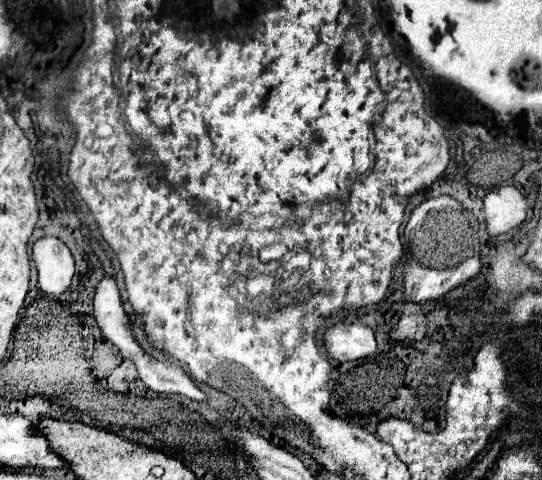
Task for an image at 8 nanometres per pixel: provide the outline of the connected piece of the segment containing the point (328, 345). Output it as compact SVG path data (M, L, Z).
M337 323L325 333L325 349L337 361L355 361L373 355L377 341L373 331L361 323Z

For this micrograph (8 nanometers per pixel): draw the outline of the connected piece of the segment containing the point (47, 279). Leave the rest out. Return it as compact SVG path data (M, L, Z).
M43 237L33 245L33 261L39 271L39 289L57 297L65 293L73 279L73 255L57 237Z

